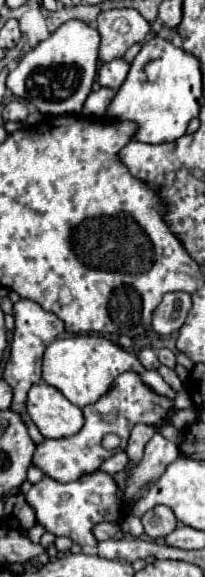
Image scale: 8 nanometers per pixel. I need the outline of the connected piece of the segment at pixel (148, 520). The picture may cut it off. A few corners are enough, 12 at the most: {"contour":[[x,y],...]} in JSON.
{"contour":[[165,505],[141,515],[145,535],[167,537],[177,527]]}

